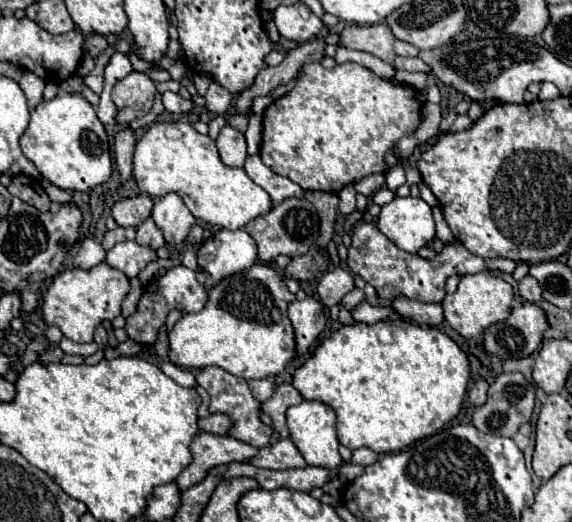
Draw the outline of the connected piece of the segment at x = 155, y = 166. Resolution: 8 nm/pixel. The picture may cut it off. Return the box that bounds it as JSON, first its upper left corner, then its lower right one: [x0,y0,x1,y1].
[133,121,273,229]

